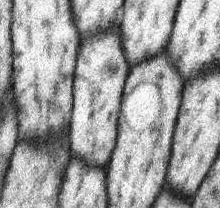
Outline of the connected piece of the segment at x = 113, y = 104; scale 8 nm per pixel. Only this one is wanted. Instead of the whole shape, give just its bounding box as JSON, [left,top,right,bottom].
[69,27,131,169]

